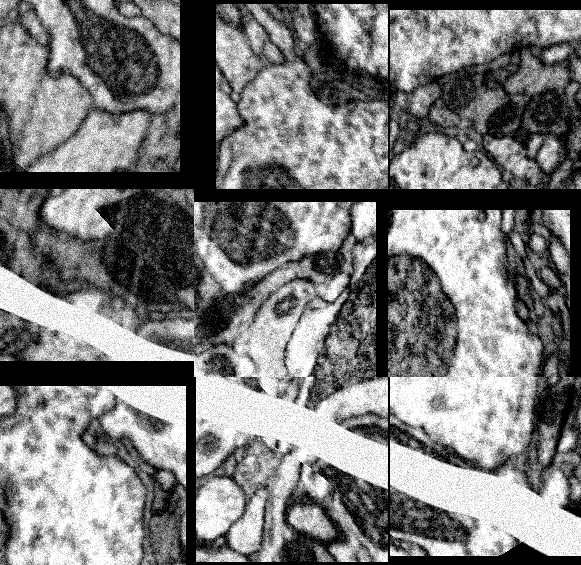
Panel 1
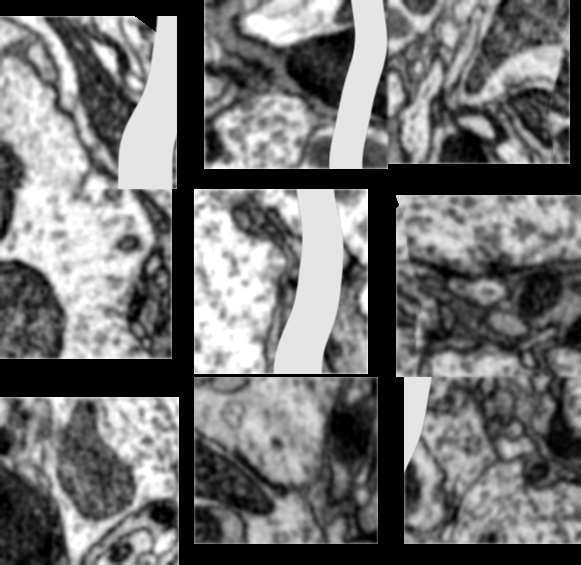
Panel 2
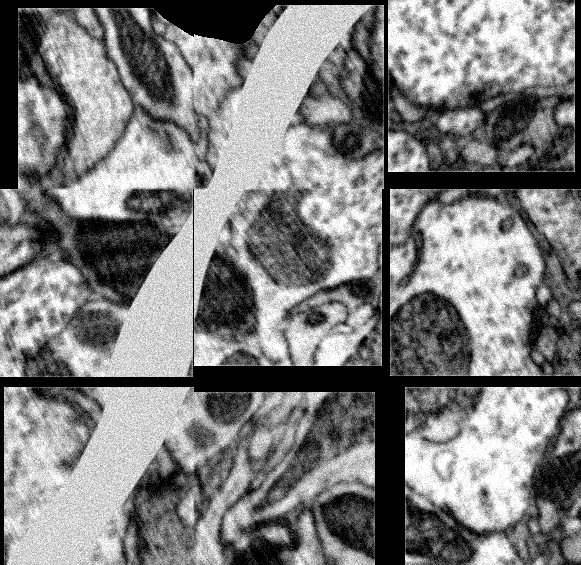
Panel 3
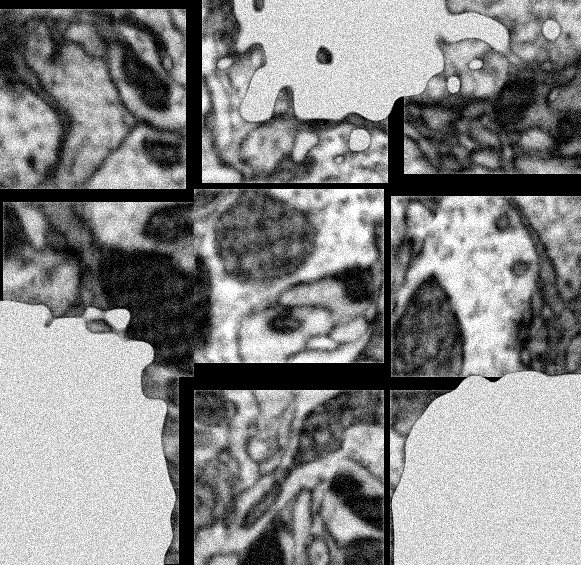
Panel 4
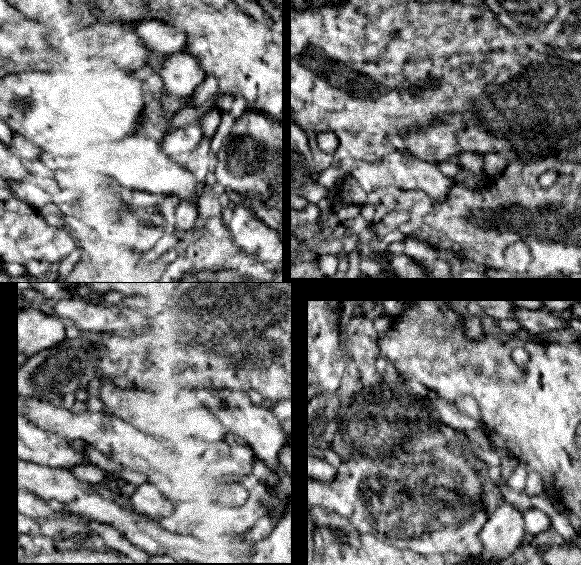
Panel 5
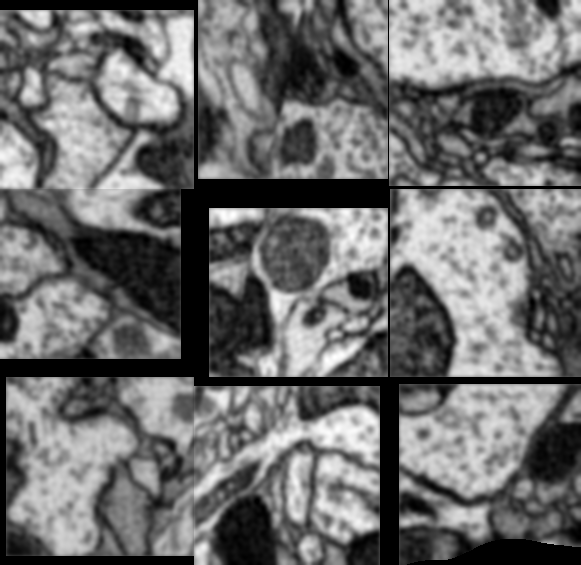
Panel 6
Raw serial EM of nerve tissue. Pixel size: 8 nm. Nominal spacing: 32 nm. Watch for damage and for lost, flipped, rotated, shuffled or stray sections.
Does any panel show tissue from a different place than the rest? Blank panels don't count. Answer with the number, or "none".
5

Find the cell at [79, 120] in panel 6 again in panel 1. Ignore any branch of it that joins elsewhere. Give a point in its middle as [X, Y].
[42, 114]

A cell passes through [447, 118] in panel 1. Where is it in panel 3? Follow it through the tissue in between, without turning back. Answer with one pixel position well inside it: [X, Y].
[475, 152]

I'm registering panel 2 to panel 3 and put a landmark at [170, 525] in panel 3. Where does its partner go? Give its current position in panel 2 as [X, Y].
[353, 317]

